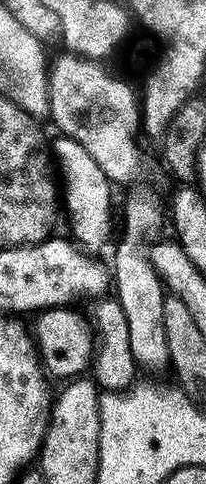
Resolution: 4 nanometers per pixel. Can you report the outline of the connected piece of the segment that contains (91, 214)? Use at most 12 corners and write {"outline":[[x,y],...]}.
{"outline":[[57,136],[62,197],[77,245],[108,241],[112,192],[86,147]]}

